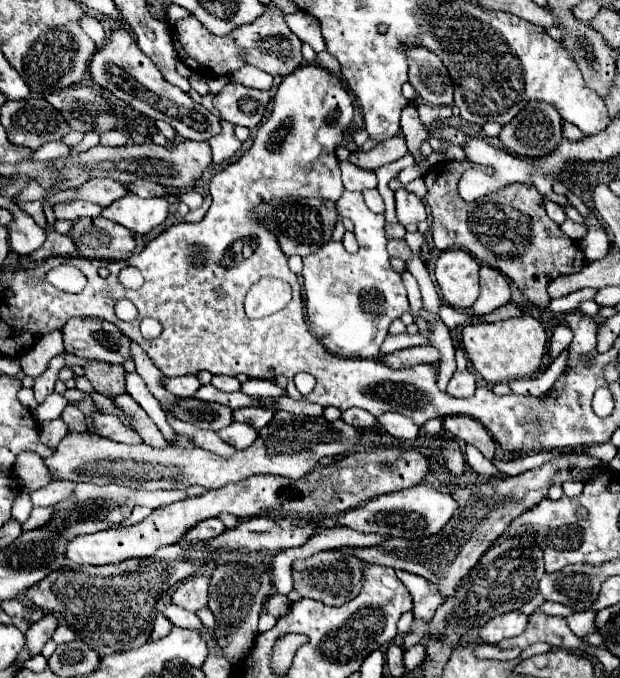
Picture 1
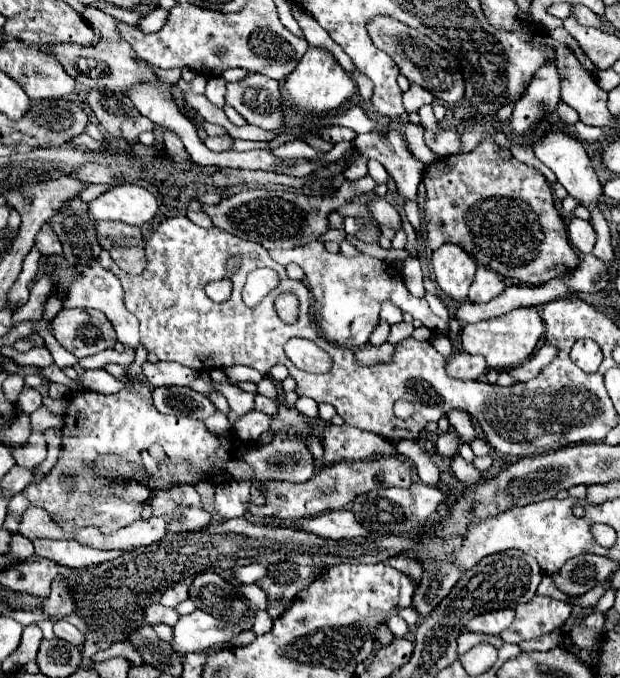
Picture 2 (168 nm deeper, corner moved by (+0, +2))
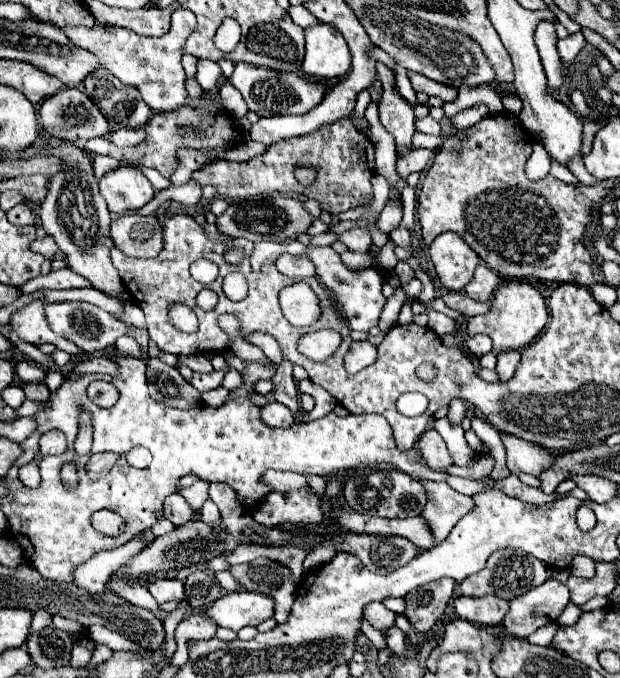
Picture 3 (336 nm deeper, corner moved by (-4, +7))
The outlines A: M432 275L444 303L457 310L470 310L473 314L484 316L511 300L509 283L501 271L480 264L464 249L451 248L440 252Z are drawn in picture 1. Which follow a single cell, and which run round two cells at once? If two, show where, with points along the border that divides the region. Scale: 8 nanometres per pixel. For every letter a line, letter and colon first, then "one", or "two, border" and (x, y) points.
A: two, border (480, 264), (478, 270), (479, 291), (470, 309)

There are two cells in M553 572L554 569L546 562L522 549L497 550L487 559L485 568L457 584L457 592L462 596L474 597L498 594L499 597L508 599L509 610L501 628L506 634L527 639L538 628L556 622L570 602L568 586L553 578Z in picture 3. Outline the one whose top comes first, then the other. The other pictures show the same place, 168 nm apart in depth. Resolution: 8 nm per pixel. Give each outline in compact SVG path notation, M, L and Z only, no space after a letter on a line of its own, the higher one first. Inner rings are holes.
M522 549L497 550L487 559L485 568L480 572L467 576L465 580L457 584L457 592L462 596L486 596L498 594L503 599L513 599L515 596L525 594L530 588L543 584L552 577L554 569L546 562L538 560Z
M549 578L543 584L537 587L530 588L525 594L515 596L513 599L508 599L509 610L505 614L501 628L504 633L516 638L525 638L533 634L535 630L549 624L556 622L567 604L570 602L569 588L566 583L557 580L556 578Z

